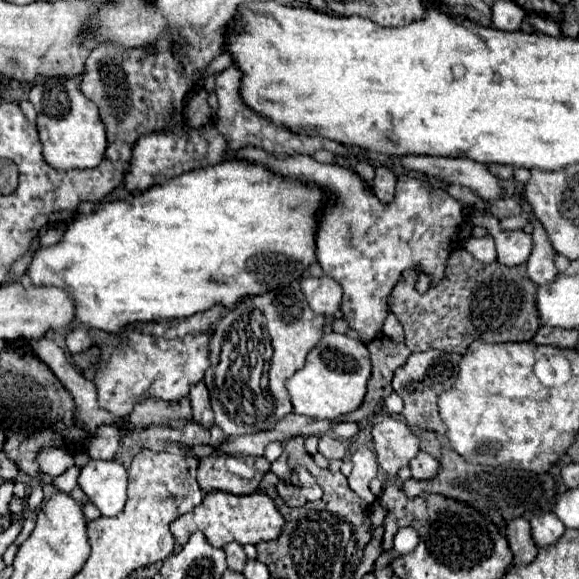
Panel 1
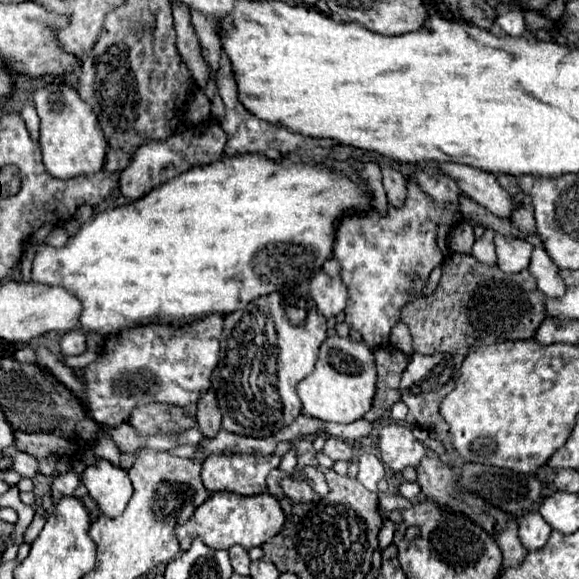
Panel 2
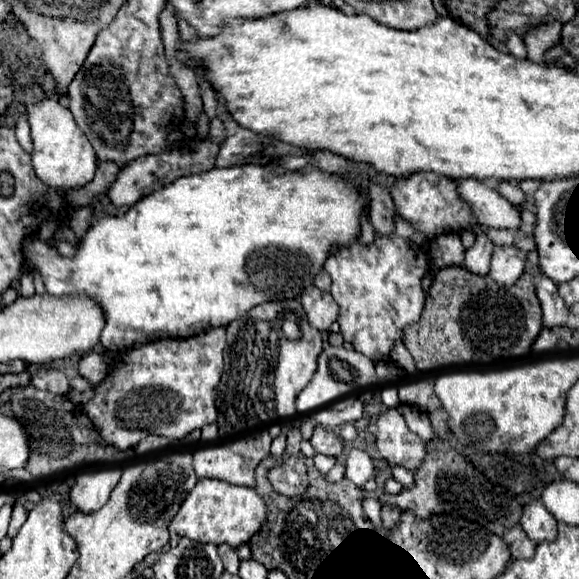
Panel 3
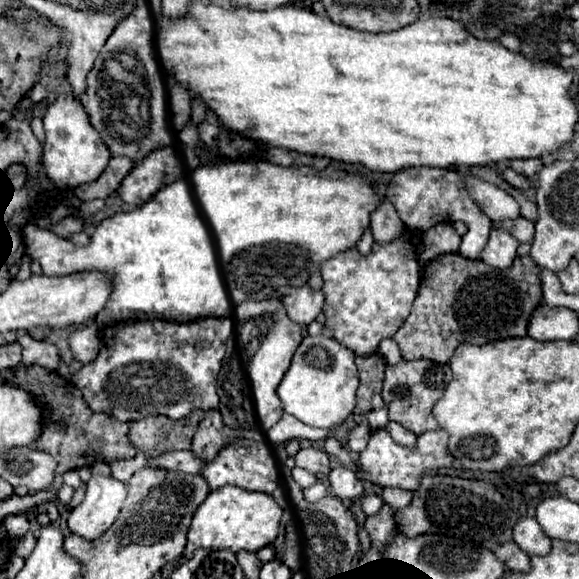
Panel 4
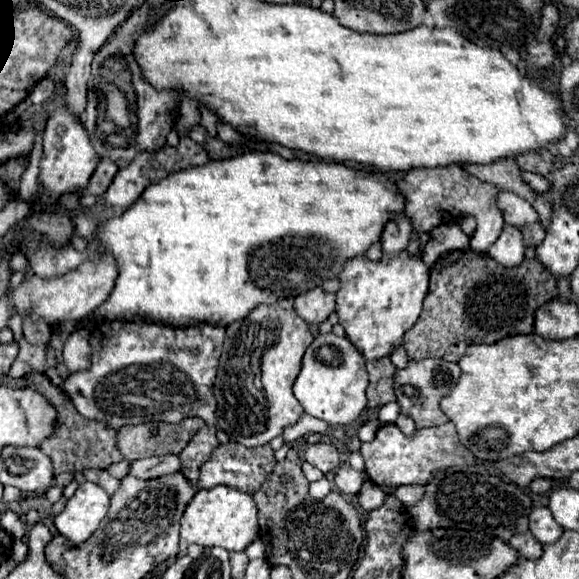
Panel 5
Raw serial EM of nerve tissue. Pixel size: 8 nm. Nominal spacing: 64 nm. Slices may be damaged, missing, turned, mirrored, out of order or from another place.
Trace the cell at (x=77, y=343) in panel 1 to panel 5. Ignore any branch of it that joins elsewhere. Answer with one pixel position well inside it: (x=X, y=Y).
(x=77, y=353)

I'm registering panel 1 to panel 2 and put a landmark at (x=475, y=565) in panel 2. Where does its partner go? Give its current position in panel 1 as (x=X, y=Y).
(x=481, y=566)

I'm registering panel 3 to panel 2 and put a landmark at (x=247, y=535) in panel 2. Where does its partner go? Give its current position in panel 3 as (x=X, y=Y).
(x=235, y=529)

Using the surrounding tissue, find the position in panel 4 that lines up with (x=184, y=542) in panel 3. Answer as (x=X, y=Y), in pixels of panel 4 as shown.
(x=201, y=548)

